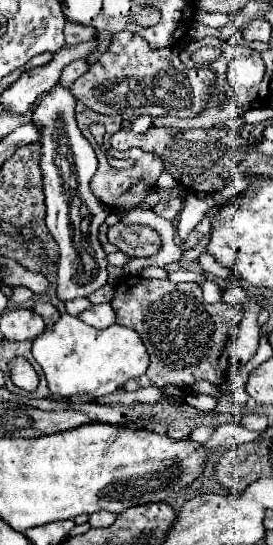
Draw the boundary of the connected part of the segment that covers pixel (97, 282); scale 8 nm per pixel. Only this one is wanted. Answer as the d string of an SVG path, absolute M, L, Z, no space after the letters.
M56 85L50 93L42 95L32 121L42 127L42 175L44 175L44 195L46 195L46 225L56 245L60 247L58 259L58 297L62 301L86 297L106 285L106 253L98 241L98 227L110 215L90 191L90 179L98 169L98 159L94 155L88 139L78 131L74 119L76 99L72 93Z

